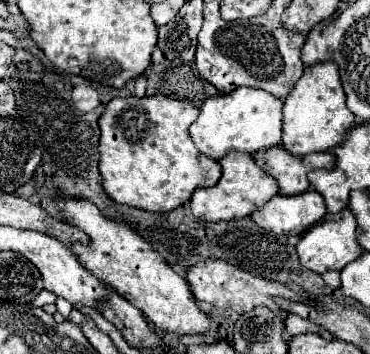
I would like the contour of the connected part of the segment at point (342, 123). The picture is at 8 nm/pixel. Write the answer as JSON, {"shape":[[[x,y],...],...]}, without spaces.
{"shape":[[[330,60],[304,68],[302,78],[284,98],[282,112],[284,112],[282,146],[296,156],[332,150],[334,146],[338,146],[338,142],[342,142],[346,132],[354,126],[354,114],[346,106],[346,96],[340,84],[338,66]]]}

